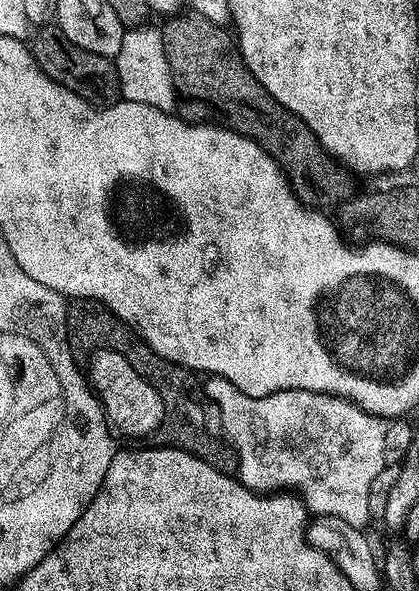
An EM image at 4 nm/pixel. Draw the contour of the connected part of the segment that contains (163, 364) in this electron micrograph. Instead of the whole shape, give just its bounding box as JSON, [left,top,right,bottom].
[67,300,239,474]

